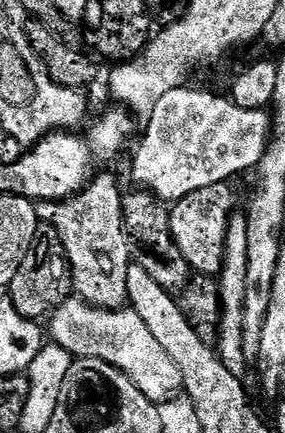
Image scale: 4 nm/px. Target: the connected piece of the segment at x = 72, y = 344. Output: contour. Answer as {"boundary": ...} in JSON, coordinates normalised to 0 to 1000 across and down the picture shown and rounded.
{"boundary":[[[249,684],[235,688],[232,695],[211,700],[211,704],[189,714],[186,723],[175,727],[172,739],[179,739],[179,762],[172,753],[172,771],[193,794],[207,797],[221,806],[235,806],[242,815],[256,818],[267,829],[337,827],[340,831],[368,831],[382,841],[396,841],[400,845],[407,845],[411,852],[435,855],[442,864],[453,864],[463,873],[470,873],[474,885],[481,887],[481,896],[495,896],[495,905],[509,905],[509,915],[516,919],[526,919],[533,928],[547,933],[572,933],[589,924],[614,919],[618,912],[625,912],[632,903],[646,898],[639,850],[628,848],[621,838],[614,838],[614,834],[607,831],[607,822],[600,822],[593,813],[586,813],[579,804],[565,799],[565,794],[551,785],[551,776],[537,776],[537,767],[530,767],[509,748],[509,739],[495,739],[495,730],[467,711],[365,716],[361,709],[323,707],[319,700],[291,695],[291,691],[274,684]]]}

